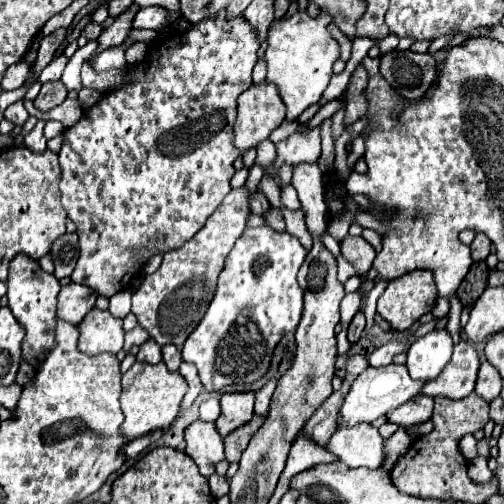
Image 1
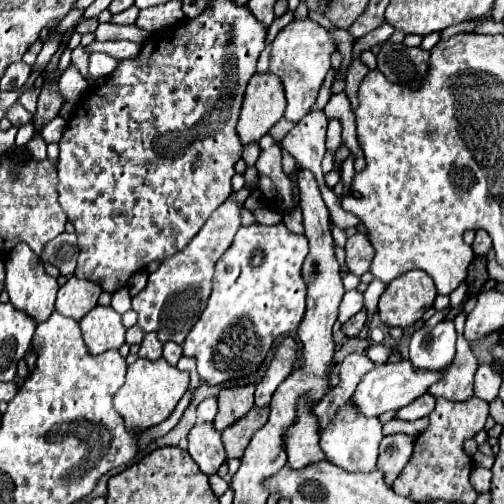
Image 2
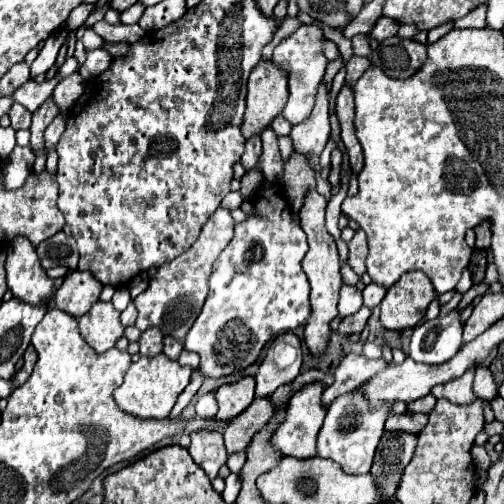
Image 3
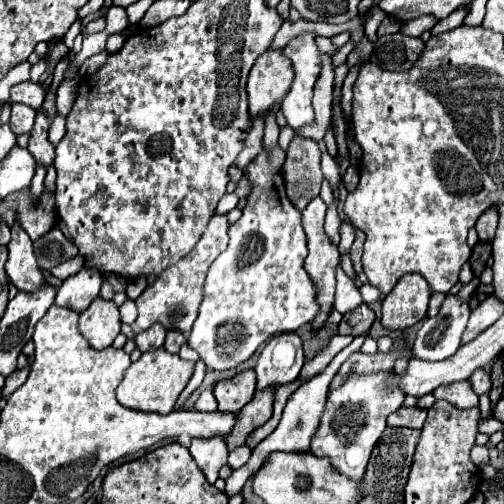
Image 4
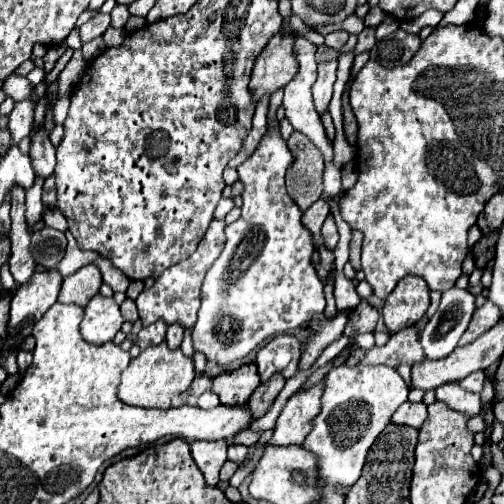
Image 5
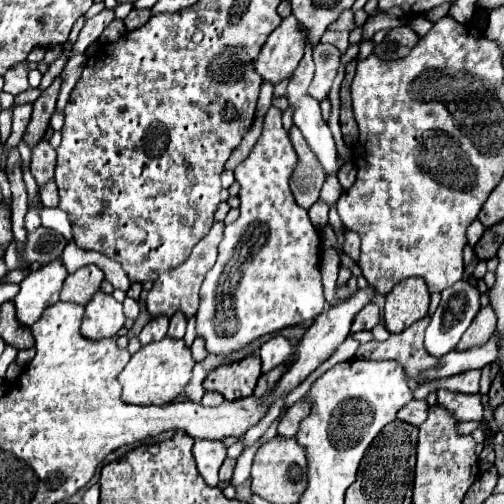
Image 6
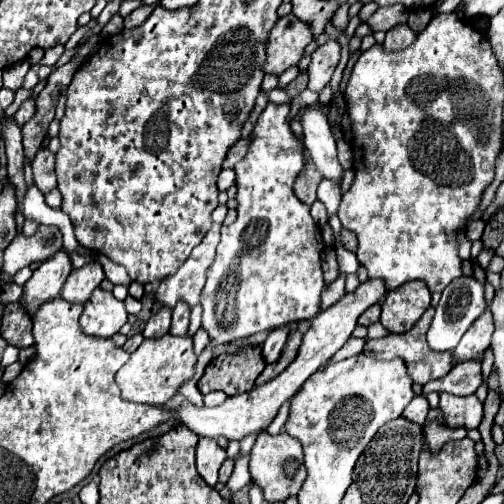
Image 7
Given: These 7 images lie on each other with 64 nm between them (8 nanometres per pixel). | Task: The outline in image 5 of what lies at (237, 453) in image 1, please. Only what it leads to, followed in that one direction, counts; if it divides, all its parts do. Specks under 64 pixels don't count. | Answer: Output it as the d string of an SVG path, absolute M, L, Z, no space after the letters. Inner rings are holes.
M280 372L272 374L270 380L262 382L256 392L252 394L252 398L248 400L248 406L252 408L252 414L254 414L254 420L264 416L264 412L270 408L270 404L274 402L274 398L278 396L278 392L284 388L284 376L280 376Z

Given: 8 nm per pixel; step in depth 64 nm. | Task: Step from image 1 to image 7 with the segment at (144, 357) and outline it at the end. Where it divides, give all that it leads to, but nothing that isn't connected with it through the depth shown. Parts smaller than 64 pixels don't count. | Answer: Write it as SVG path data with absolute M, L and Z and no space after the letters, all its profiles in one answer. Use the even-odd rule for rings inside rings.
M160 308L156 314L150 316L150 320L146 322L144 326L144 338L158 338L158 336L164 336L168 330L170 330L170 316L172 316L172 310L170 308Z

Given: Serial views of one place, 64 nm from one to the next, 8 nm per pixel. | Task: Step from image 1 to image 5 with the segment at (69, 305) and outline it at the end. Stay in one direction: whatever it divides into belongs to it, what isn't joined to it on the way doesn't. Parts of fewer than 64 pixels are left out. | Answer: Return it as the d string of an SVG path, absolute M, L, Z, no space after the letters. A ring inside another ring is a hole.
M88 264L74 272L72 276L64 278L58 302L72 302L78 306L86 306L94 294L98 294L102 284L102 274L94 264Z

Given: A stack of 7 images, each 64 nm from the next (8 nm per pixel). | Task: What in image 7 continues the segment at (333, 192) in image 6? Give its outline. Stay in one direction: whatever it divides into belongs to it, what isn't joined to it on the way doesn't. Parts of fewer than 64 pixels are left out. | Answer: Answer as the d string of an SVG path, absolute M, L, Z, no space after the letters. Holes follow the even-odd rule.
M322 180L320 186L318 186L318 200L326 206L326 212L328 216L334 216L338 212L338 206L340 206L340 186L332 184L330 180Z

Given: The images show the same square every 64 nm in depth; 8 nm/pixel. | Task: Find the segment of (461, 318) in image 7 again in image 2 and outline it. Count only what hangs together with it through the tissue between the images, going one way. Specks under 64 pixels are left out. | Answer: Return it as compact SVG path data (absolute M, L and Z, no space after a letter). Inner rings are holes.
M442 320L436 326L422 326L410 340L410 362L424 370L442 370L456 356L454 320Z

